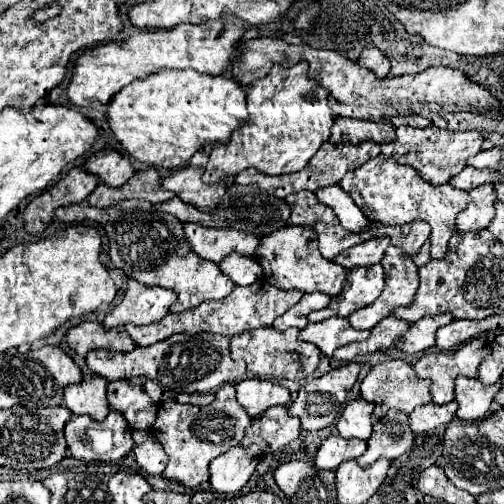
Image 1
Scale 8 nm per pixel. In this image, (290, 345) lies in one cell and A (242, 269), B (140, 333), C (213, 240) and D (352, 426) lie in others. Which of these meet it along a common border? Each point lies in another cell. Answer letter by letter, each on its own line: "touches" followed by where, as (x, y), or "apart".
A: apart
B: touches (251, 330)
C: apart
D: apart

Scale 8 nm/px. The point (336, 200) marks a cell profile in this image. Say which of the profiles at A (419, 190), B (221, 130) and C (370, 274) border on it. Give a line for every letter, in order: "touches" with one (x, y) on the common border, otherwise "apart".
A: touches (357, 205)
B: apart
C: apart

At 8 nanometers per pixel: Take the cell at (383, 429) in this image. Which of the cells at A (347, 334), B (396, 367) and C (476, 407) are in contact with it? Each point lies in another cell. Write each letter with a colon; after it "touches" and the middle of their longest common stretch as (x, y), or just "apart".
A: apart
B: touches (391, 409)
C: apart

